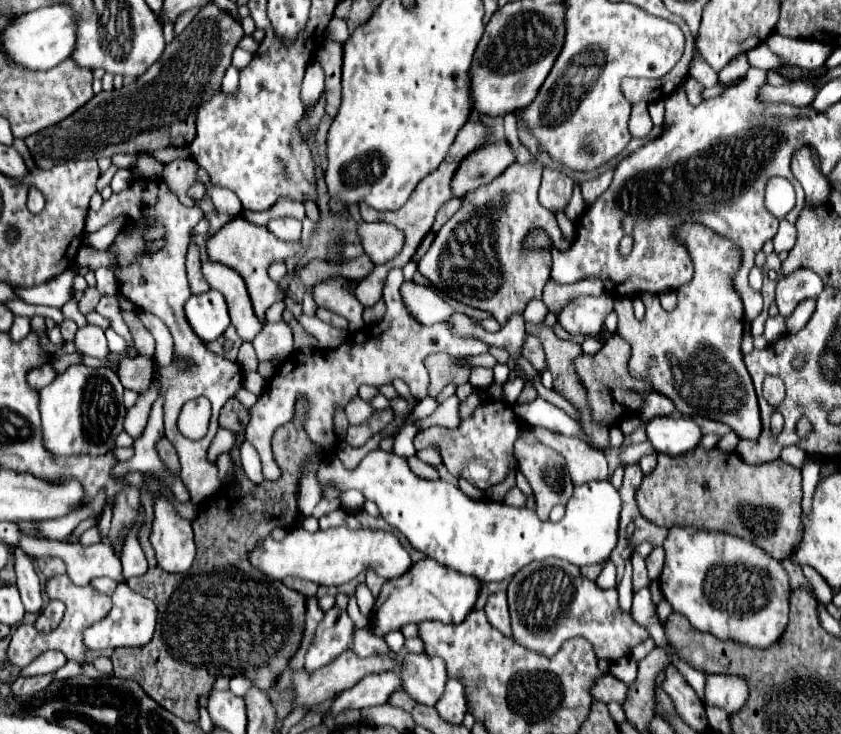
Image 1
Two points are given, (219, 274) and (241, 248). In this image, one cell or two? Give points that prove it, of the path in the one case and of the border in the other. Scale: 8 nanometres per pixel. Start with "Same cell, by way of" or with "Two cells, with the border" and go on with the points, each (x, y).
Two cells, with the border (211, 259), (236, 269), (236, 272), (239, 272), (240, 276), (244, 277), (254, 312), (263, 325)

